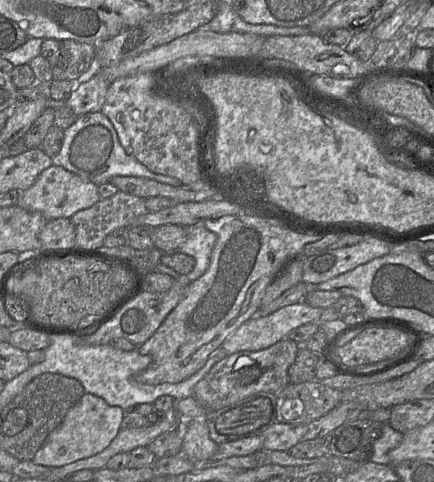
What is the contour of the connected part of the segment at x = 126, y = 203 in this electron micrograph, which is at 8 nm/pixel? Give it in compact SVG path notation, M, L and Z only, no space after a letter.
M123 191L100 199L70 219L75 226L76 245L80 249L99 249L107 235L119 228L129 228L141 215L148 213L145 199Z

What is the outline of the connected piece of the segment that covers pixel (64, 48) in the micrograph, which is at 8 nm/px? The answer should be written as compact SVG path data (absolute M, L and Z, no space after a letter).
M44 39L41 56L50 64L53 80L77 80L96 57L96 47L75 40Z

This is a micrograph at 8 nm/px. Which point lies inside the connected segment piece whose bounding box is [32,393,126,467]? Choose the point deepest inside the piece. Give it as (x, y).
(91, 424)

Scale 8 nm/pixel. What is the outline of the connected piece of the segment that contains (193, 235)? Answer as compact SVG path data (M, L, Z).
M197 223L186 228L187 240L175 251L187 254L196 260L194 269L187 274L188 280L193 282L208 269L217 235L209 231L203 223Z

